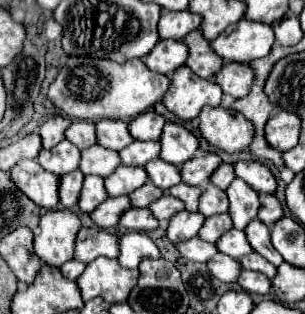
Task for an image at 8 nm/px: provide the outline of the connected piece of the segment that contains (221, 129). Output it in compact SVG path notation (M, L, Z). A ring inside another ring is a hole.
M207 106L201 110L199 118L199 130L211 146L225 152L241 152L249 148L249 142L253 140L253 124L243 114L223 106Z

